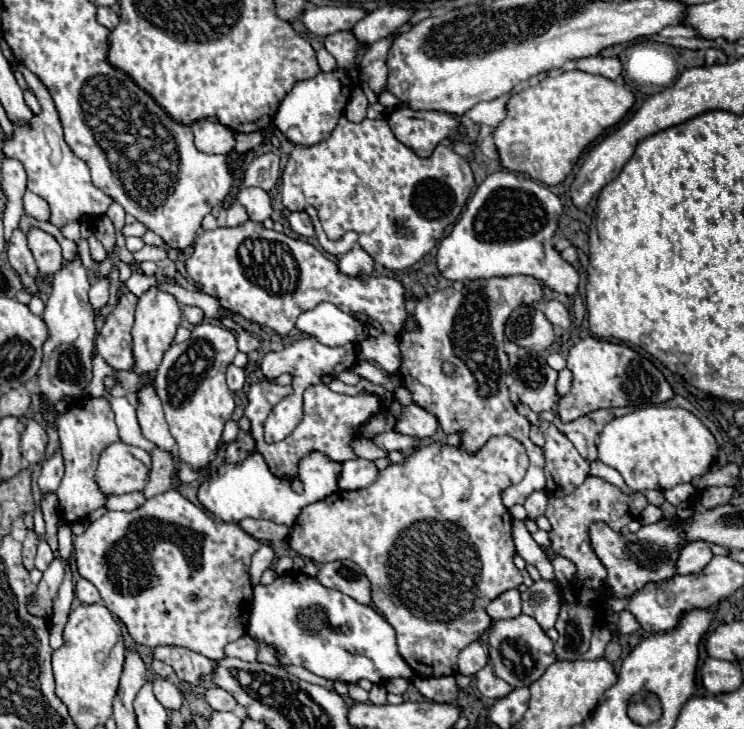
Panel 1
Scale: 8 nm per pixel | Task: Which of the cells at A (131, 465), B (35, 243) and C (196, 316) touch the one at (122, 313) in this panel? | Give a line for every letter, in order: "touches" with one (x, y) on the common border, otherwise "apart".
A: apart
B: apart
C: apart

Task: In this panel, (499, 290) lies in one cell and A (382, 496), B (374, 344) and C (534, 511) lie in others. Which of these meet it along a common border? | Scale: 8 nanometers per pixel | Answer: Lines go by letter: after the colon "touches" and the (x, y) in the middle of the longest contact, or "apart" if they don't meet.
A: touches (525, 452)
B: touches (401, 354)
C: touches (532, 492)

